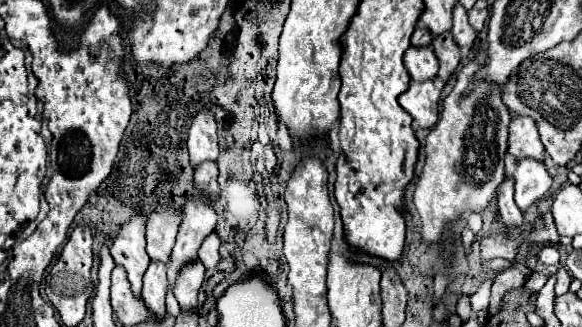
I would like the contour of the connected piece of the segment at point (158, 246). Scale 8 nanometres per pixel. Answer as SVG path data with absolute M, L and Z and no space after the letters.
M159 208L159 212L151 212L147 220L147 254L151 260L167 262L171 256L171 248L175 246L177 228L181 224L181 212L177 208Z

